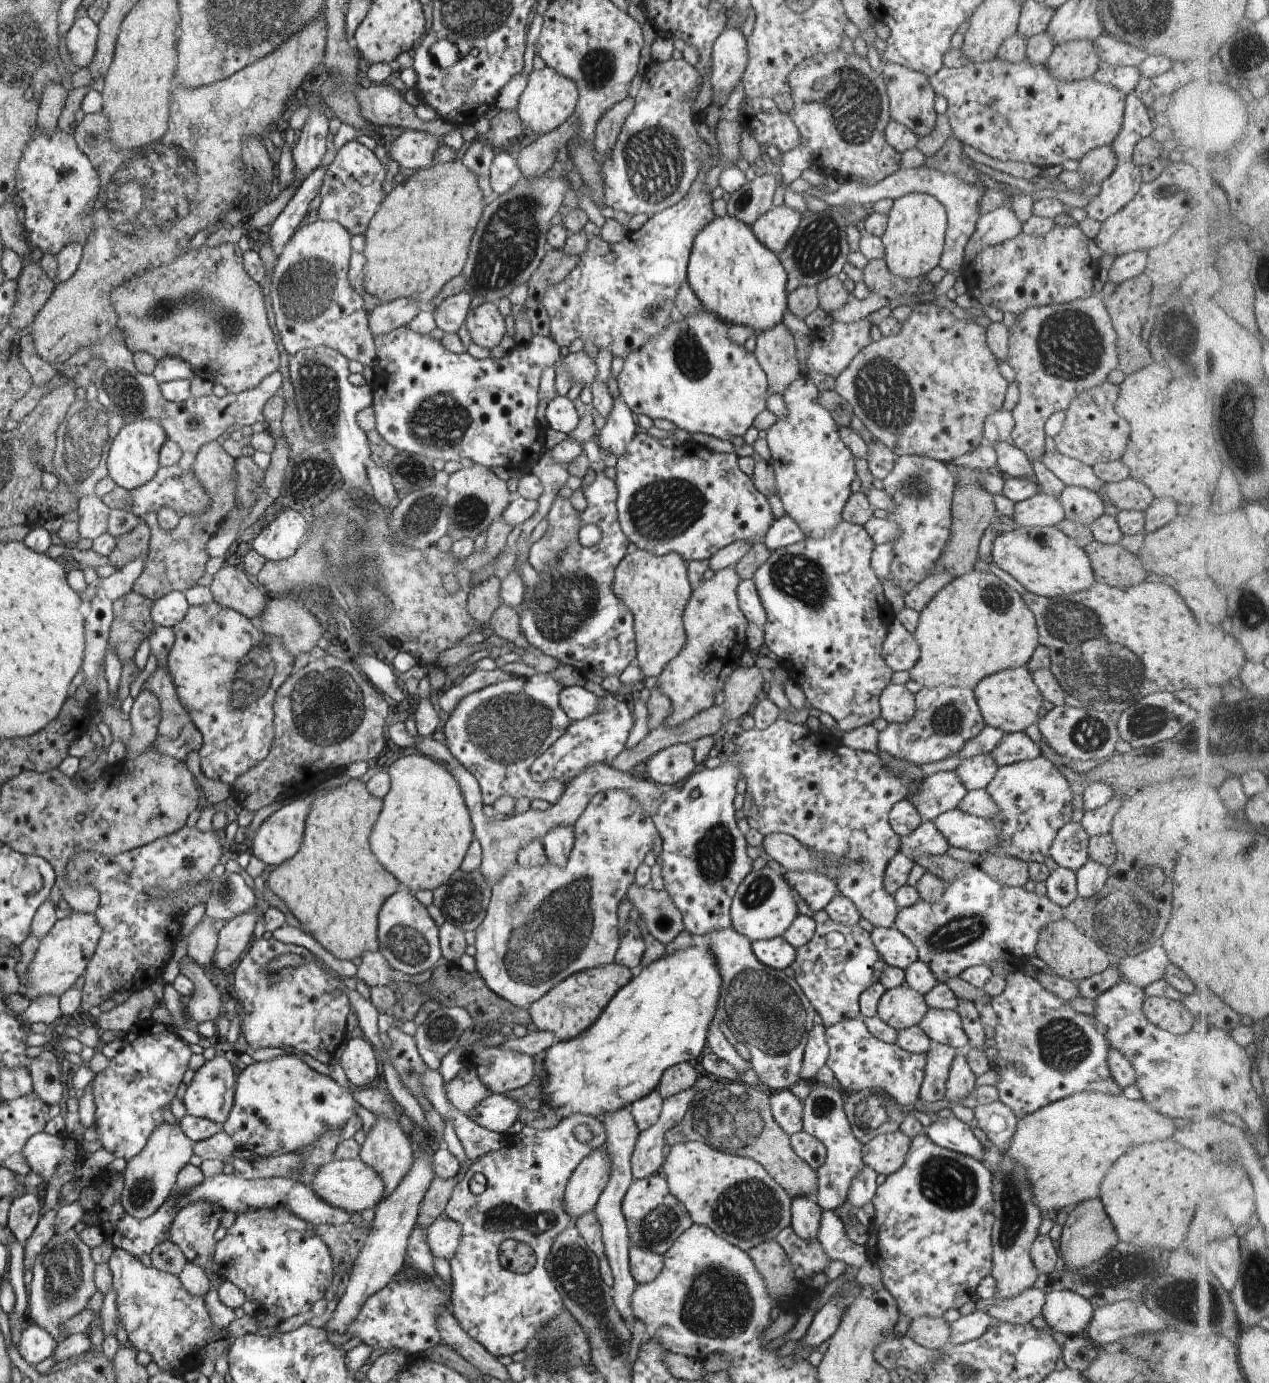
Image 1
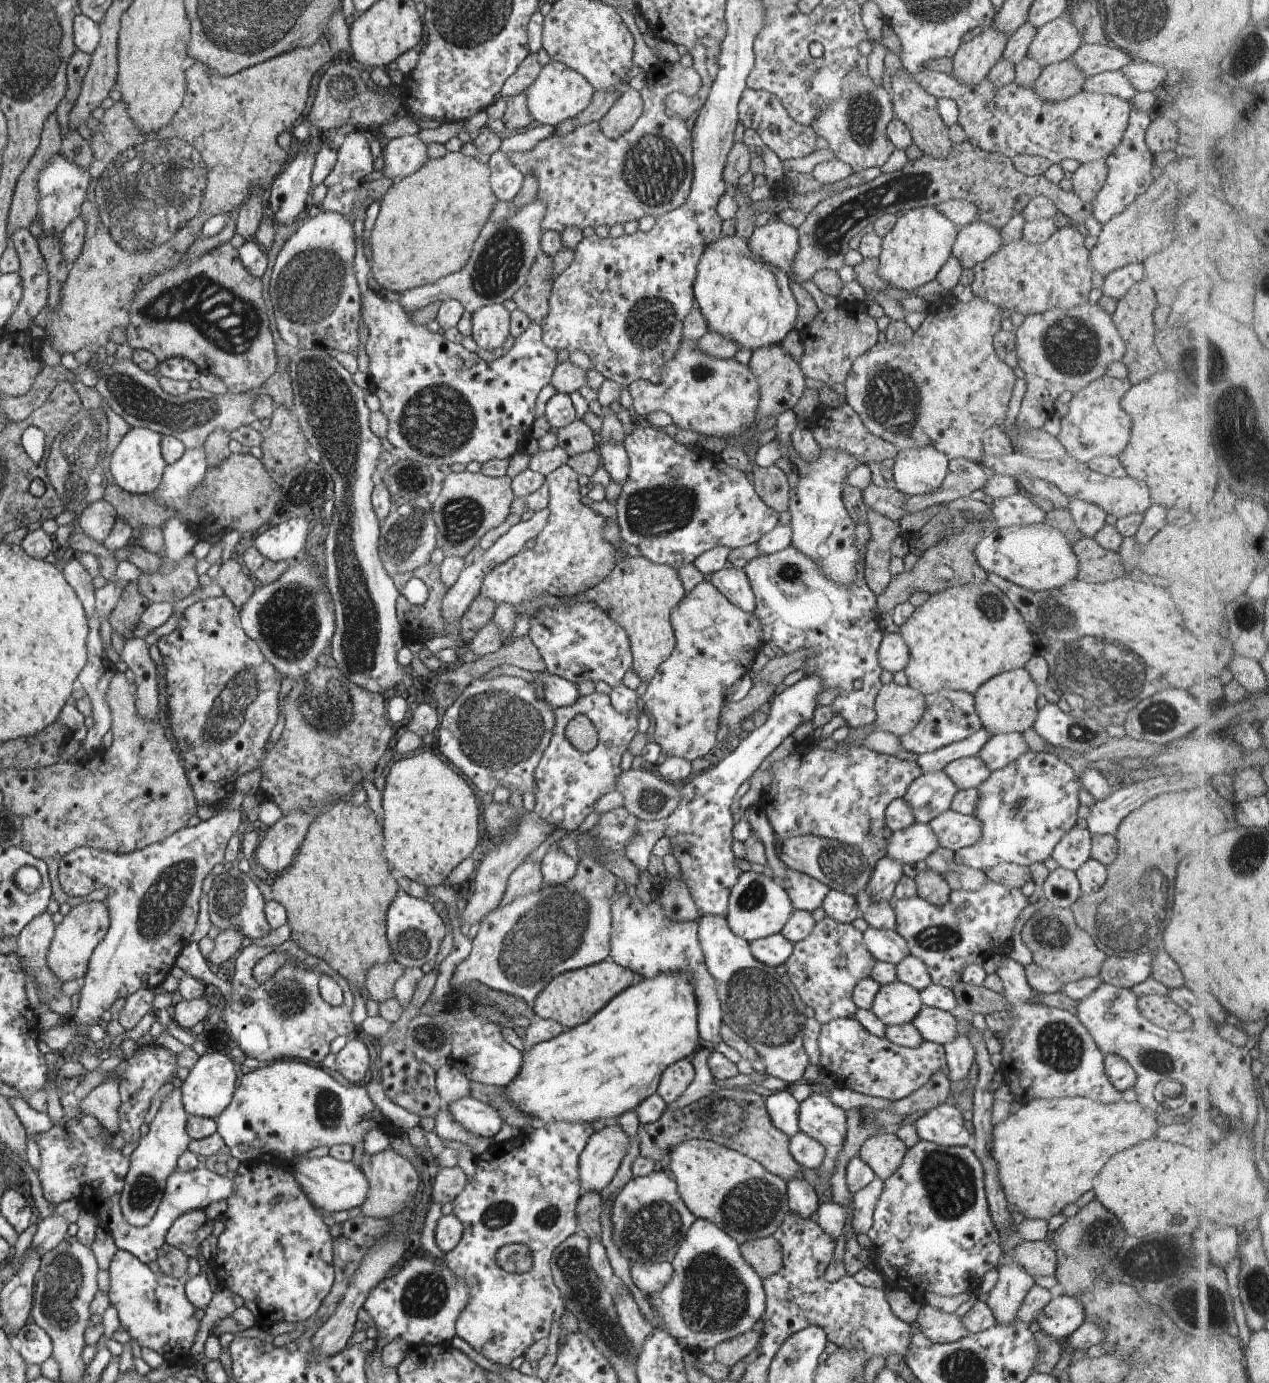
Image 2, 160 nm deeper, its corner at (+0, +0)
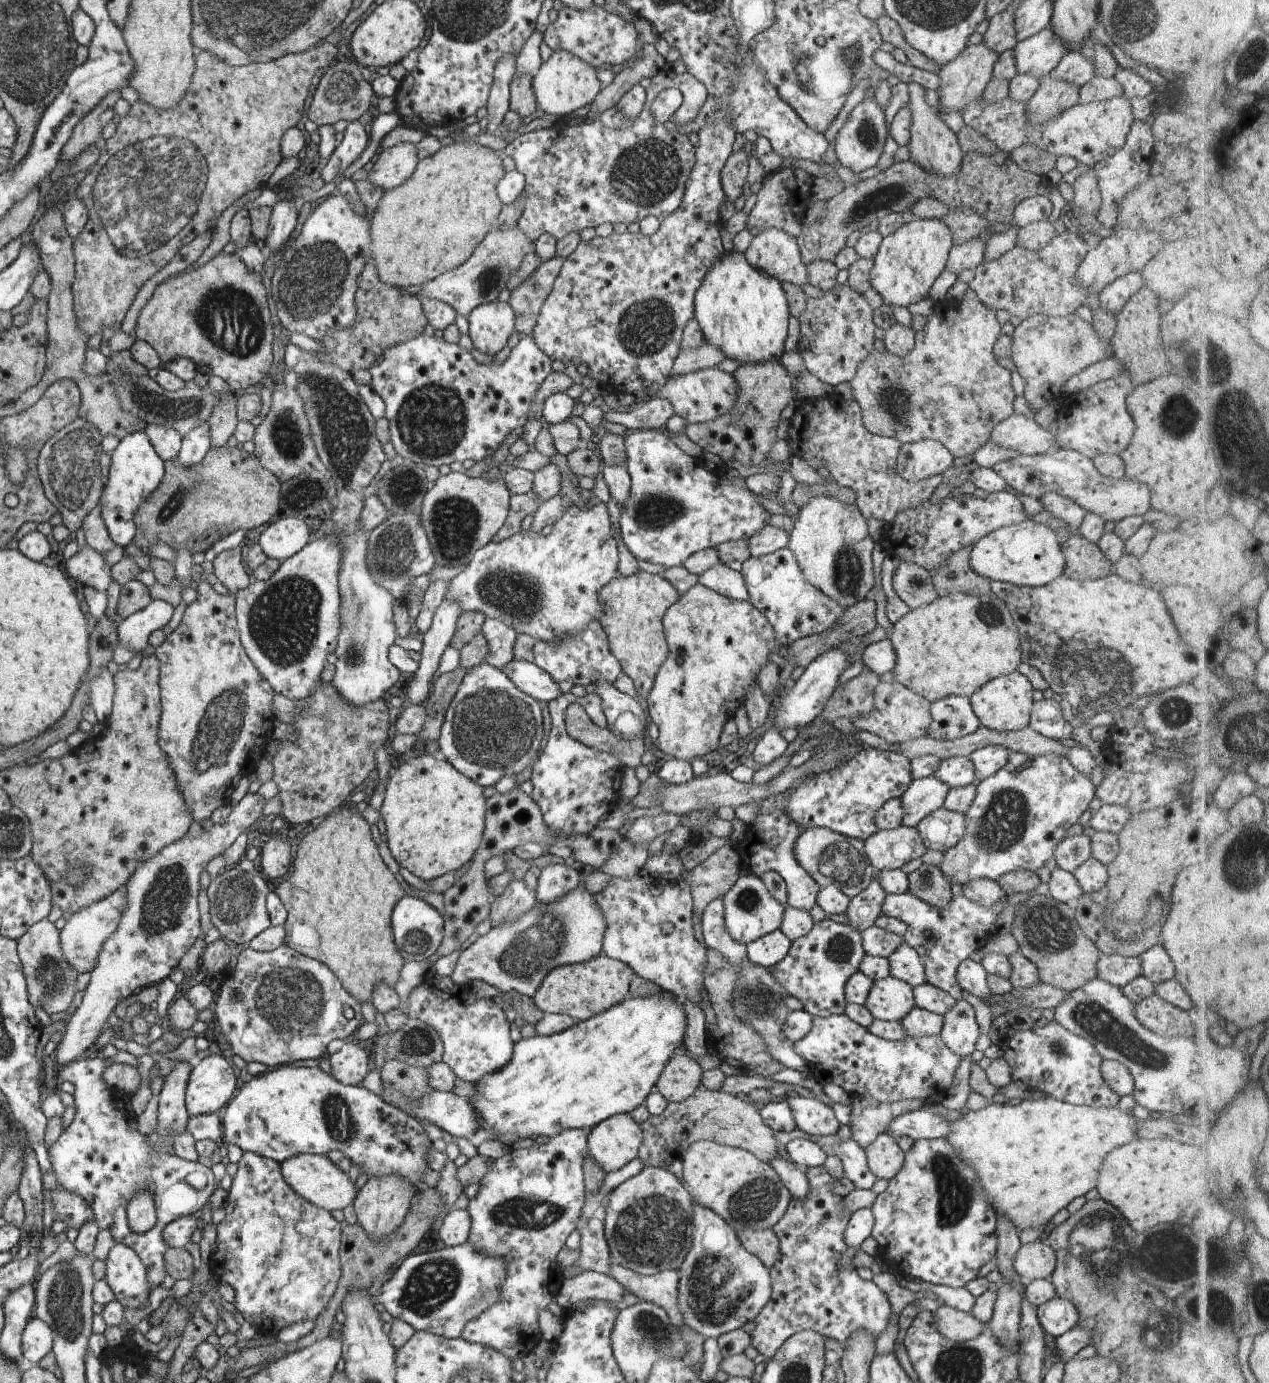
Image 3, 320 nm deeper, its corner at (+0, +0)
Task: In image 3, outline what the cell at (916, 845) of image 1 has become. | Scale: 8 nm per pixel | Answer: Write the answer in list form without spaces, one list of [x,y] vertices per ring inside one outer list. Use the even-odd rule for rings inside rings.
[[[903,825],[872,834],[864,845],[869,863],[878,872],[901,869],[904,864],[921,859],[927,852],[918,828]]]

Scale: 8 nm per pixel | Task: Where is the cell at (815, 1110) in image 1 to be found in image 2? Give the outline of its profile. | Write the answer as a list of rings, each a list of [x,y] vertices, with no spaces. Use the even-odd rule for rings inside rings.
[[[812,1093],[799,1106],[799,1131],[825,1149],[826,1157],[816,1174],[826,1184],[844,1148],[847,1133],[845,1111],[832,1103],[829,1095],[825,1094]]]

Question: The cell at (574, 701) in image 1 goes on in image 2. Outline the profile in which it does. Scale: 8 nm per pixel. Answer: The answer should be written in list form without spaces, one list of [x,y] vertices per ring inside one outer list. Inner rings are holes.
[[[547,670],[541,673],[534,673],[535,685],[536,679],[544,684],[545,700],[555,707],[567,707],[576,704],[581,697],[576,683],[570,682],[558,675],[553,675]]]

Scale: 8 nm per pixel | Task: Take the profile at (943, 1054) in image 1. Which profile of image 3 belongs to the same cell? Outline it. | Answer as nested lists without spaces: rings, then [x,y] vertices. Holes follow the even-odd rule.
[[[855,1098],[852,1104],[852,1115],[850,1118],[850,1130],[852,1130],[853,1140],[858,1142],[862,1149],[877,1138],[880,1134],[886,1133],[890,1122],[898,1116],[922,1110],[931,1100],[906,1100],[892,1103],[878,1103],[873,1099]]]

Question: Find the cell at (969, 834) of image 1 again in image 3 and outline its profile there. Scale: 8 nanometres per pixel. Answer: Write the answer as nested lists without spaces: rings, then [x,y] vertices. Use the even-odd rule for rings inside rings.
[[[943,807],[926,816],[917,828],[927,850],[945,853],[964,838],[966,816]]]

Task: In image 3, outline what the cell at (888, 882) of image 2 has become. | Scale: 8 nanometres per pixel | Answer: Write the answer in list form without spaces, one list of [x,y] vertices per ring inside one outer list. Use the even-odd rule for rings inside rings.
[[[878,872],[869,882],[868,888],[860,892],[856,897],[850,899],[846,916],[848,917],[849,926],[860,932],[870,926],[875,925],[878,916],[882,913],[882,904],[886,900],[887,893],[880,884]]]

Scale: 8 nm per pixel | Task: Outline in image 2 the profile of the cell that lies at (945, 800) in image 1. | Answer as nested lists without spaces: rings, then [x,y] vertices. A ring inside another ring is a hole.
[[[936,771],[930,773],[922,773],[910,786],[906,794],[903,796],[904,800],[908,802],[908,806],[912,808],[914,820],[916,823],[929,823],[934,820],[941,812],[946,812],[950,809],[952,798],[956,796],[959,788],[955,782],[950,780],[950,777],[944,771]]]

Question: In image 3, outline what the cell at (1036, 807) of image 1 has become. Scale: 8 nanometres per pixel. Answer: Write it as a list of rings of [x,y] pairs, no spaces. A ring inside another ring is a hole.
[[[1024,752],[1011,753],[1008,763],[1001,770],[976,786],[976,797],[965,814],[964,838],[944,853],[944,860],[939,866],[946,879],[962,887],[980,878],[997,882],[1000,876],[1014,870],[1035,872],[1044,867],[1053,857],[1056,846],[1062,842],[1068,829],[1077,824],[1082,814],[1089,810],[1089,804],[1095,797],[1091,778],[1078,772],[1064,756],[1030,756]]]

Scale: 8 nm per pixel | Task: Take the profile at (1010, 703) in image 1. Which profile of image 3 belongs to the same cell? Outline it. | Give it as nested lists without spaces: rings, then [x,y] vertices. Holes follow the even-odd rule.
[[[1015,671],[990,680],[979,690],[976,690],[969,700],[972,704],[972,711],[976,714],[981,725],[997,732],[1004,732],[1018,731],[1029,727],[1030,710],[1034,704],[1033,696],[1030,680],[1024,674]]]

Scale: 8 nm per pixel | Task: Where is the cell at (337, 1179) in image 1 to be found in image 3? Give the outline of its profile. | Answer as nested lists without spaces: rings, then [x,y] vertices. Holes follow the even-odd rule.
[[[304,1154],[294,1156],[282,1164],[282,1174],[286,1182],[299,1196],[327,1212],[344,1210],[355,1203],[359,1190],[352,1183],[348,1173],[343,1172],[326,1155]]]

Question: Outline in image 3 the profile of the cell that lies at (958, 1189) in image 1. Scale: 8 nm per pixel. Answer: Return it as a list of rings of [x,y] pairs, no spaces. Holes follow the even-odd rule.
[[[916,1140],[914,1145],[905,1153],[905,1162],[900,1172],[896,1174],[889,1182],[888,1188],[884,1193],[877,1194],[874,1205],[871,1207],[874,1214],[874,1228],[872,1228],[871,1236],[876,1240],[879,1246],[878,1255],[883,1257],[888,1264],[888,1273],[892,1276],[912,1276],[919,1278],[925,1282],[926,1286],[935,1290],[950,1288],[964,1288],[971,1280],[978,1278],[978,1273],[982,1266],[990,1262],[997,1254],[998,1236],[996,1236],[996,1215],[992,1206],[988,1204],[988,1200],[984,1198],[980,1180],[976,1178],[976,1172],[972,1170],[972,1166],[968,1166],[964,1162],[964,1158],[956,1152],[956,1146],[948,1140]]]

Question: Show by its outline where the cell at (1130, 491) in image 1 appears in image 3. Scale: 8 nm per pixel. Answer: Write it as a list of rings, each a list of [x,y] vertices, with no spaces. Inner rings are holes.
[[[1061,449],[1051,451],[1046,454],[1038,455],[1022,455],[1001,461],[991,467],[994,472],[1002,476],[1007,482],[1011,490],[1017,494],[1024,494],[1024,496],[1032,496],[1038,499],[1044,498],[1048,492],[1056,492],[1060,496],[1064,496],[1073,502],[1076,502],[1084,511],[1098,514],[1105,522],[1119,522],[1127,517],[1143,516],[1151,508],[1151,493],[1146,484],[1129,480],[1128,478],[1111,478],[1100,475],[1098,470],[1094,467],[1092,459],[1080,455],[1076,450]]]

